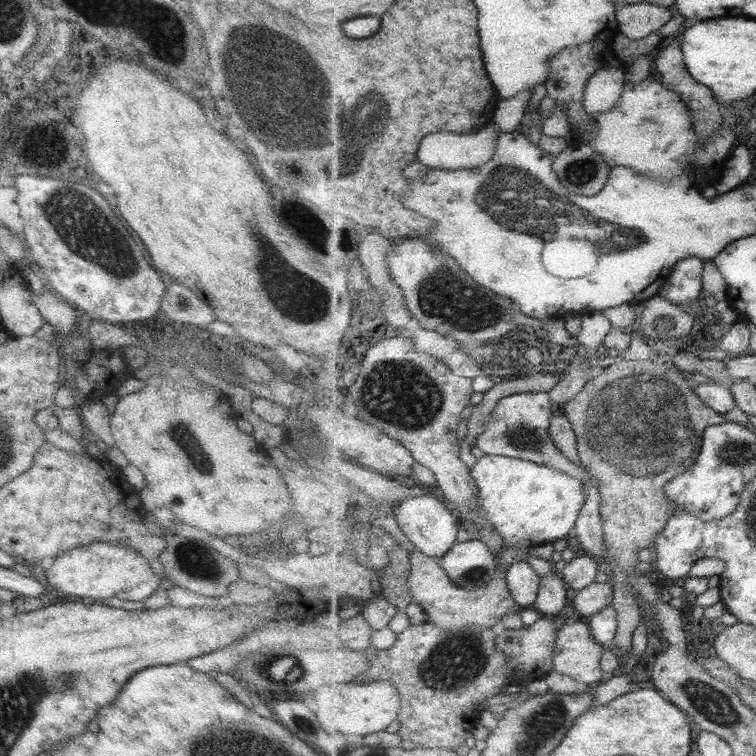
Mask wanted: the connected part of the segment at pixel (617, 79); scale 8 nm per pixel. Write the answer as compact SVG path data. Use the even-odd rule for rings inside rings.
M613 67L599 71L588 82L581 112L597 114L613 110L623 96L625 84L623 69Z

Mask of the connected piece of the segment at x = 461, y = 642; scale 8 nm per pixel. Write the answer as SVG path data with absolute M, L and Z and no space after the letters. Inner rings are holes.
M425 621L403 631L395 646L387 650L371 646L364 651L373 669L370 666L362 672L359 682L389 681L401 693L403 708L399 720L407 720L399 728L403 748L413 750L425 745L454 751L467 744L481 712L486 709L481 706L481 700L492 699L503 692L509 678L508 656L498 647L498 635L498 629L493 627L443 630Z

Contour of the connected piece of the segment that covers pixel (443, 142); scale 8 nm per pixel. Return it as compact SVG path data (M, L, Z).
M491 122L478 131L462 132L437 132L429 134L420 145L418 160L428 168L441 168L445 170L465 171L471 168L479 168L487 164L497 152L497 145L502 132L498 124Z

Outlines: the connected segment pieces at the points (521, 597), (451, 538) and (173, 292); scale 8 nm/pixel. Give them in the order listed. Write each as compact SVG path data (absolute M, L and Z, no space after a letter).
M524 557L509 568L507 580L513 598L523 610L534 604L540 591L541 576L526 562Z
M440 495L415 496L413 500L401 499L399 505L393 512L402 532L415 546L416 550L424 552L426 556L441 560L444 554L449 552L457 543L457 534L462 527L457 516L445 506Z
M167 284L160 300L163 319L171 324L195 324L204 328L215 320L212 308L181 284Z

